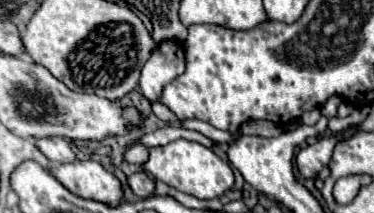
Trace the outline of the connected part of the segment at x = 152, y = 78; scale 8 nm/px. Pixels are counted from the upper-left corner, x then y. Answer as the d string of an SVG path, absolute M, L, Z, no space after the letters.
M168 40L168 42L158 44L142 68L140 90L144 98L150 104L158 102L164 86L176 80L184 72L184 66L186 66L186 58L184 58L182 42Z

